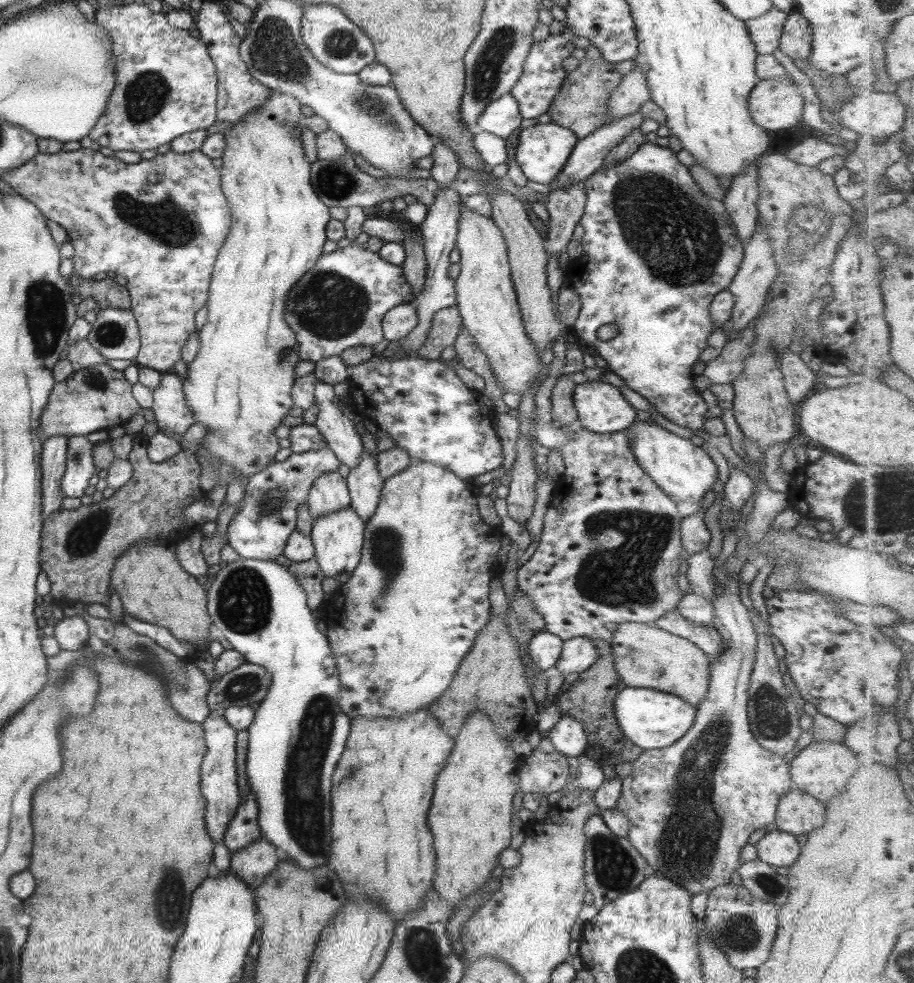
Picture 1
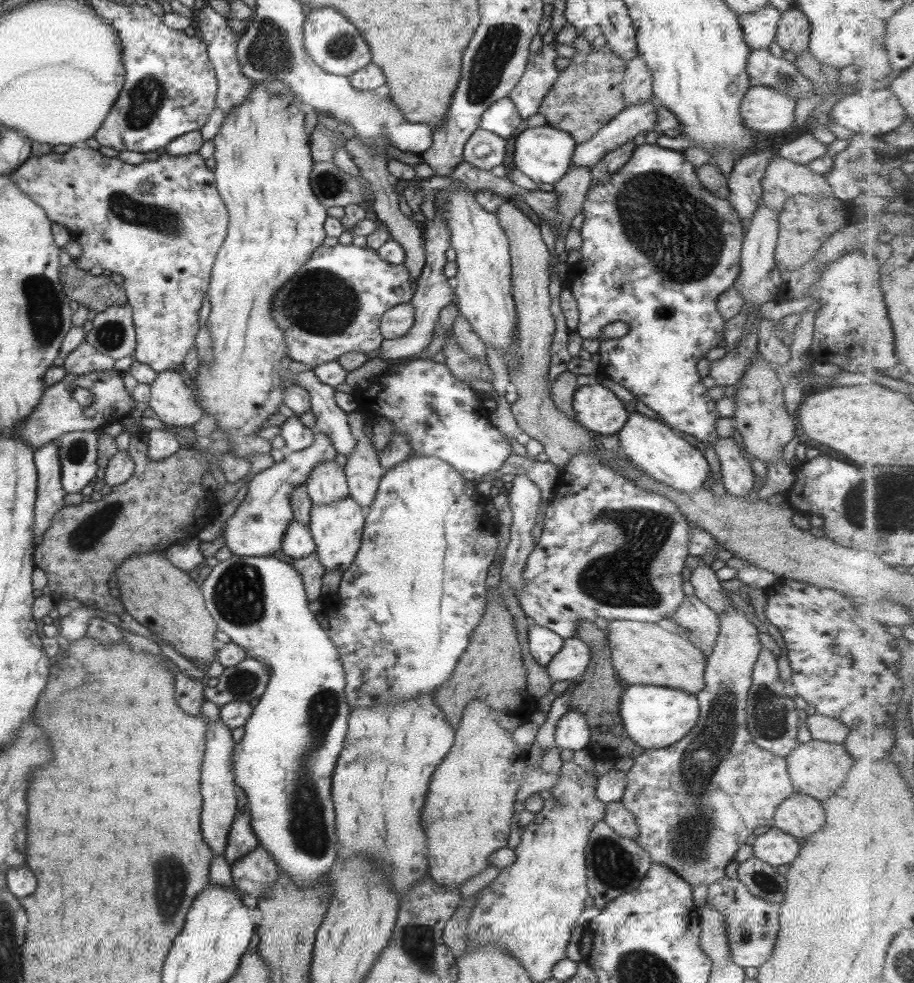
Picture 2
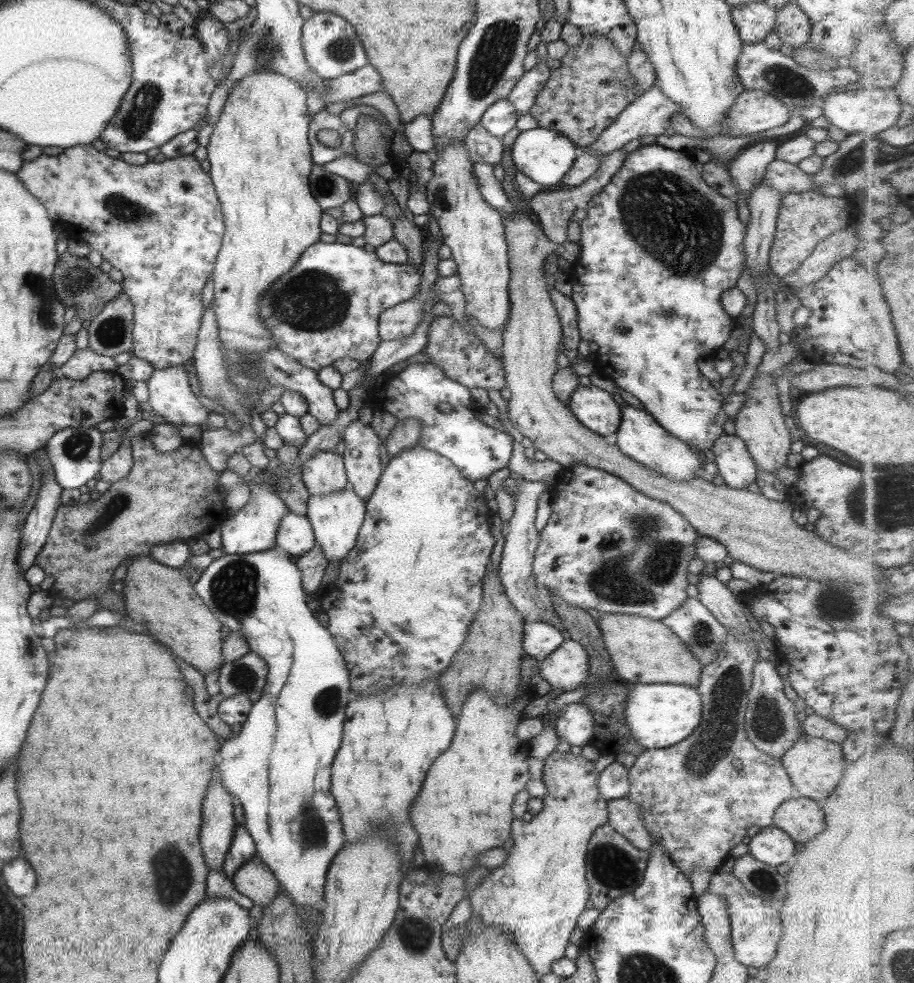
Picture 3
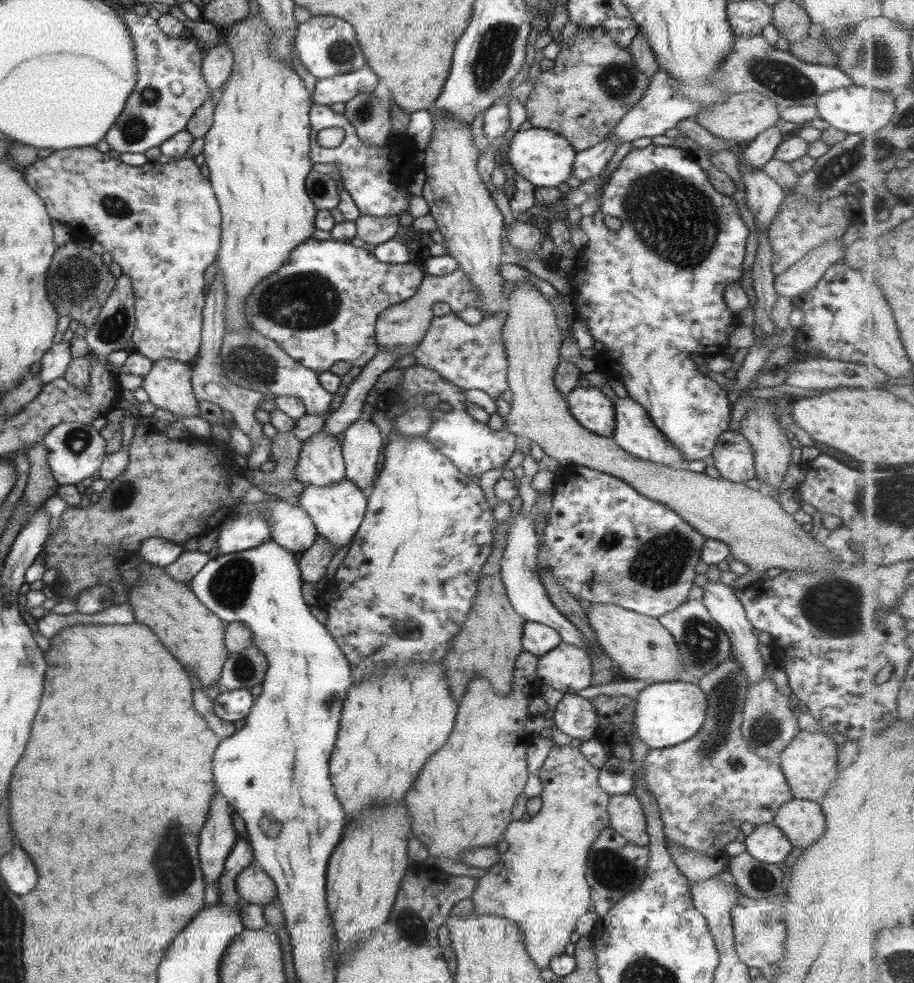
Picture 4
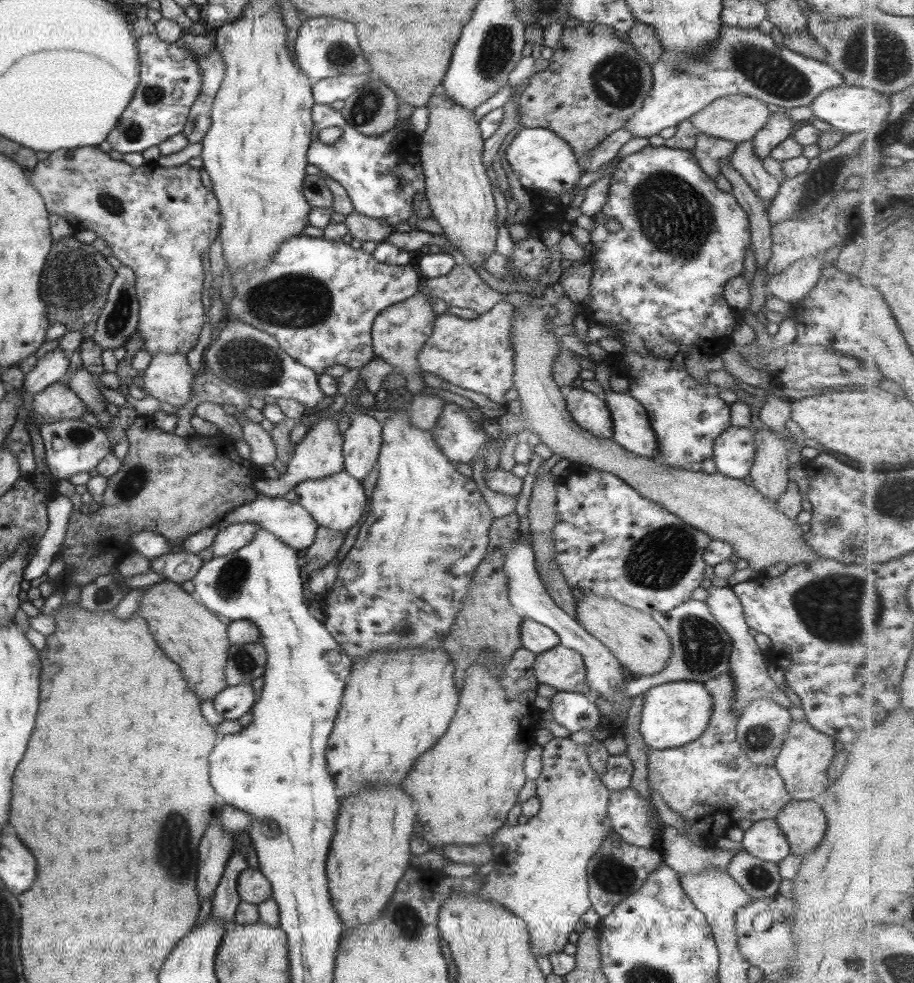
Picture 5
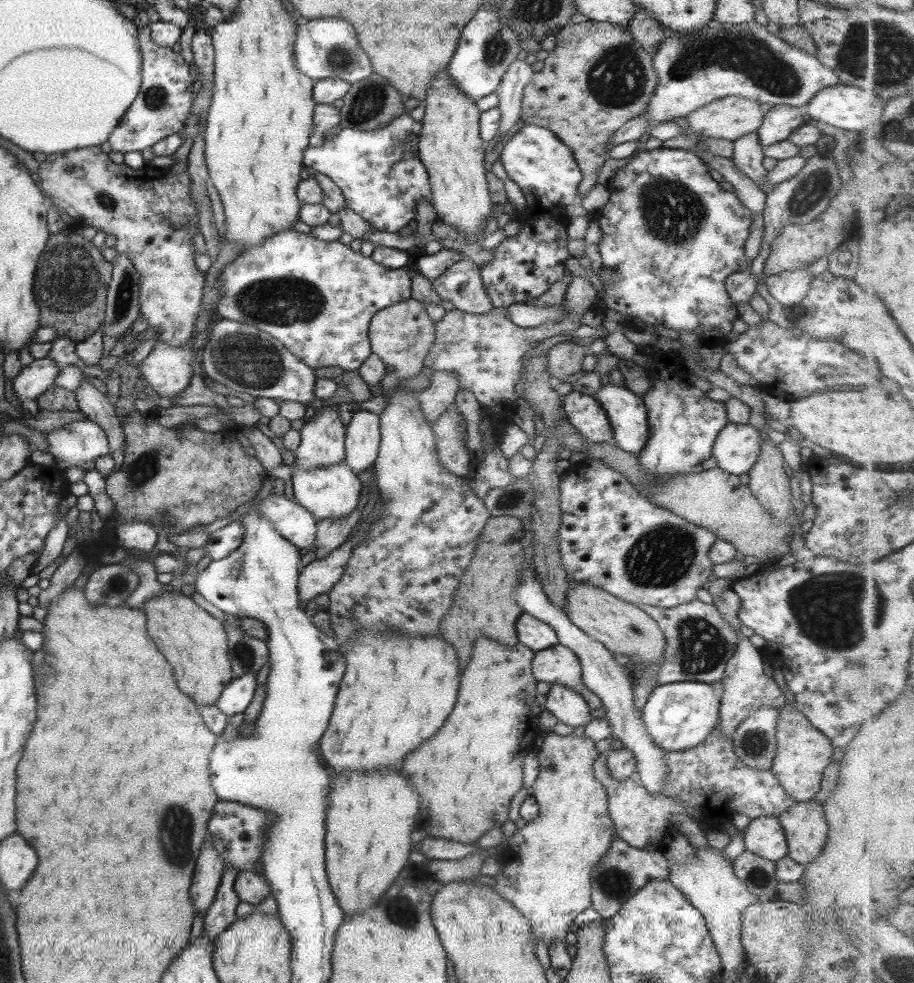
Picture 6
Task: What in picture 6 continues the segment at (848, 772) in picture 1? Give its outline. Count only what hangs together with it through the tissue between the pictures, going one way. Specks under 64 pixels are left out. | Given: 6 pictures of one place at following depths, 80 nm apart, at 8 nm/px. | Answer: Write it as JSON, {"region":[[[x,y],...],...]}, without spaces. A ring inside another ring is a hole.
{"region":[[[783,703],[777,708],[775,723],[775,756],[772,758],[770,772],[777,779],[787,796],[796,802],[812,800],[820,790],[823,769],[837,757],[831,743],[796,708]]]}

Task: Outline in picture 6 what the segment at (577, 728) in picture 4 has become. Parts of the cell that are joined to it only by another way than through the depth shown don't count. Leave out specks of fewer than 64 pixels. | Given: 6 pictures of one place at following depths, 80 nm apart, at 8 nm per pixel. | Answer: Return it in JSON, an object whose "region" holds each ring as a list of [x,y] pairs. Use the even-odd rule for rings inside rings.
{"region":[[[553,683],[546,694],[543,702],[556,720],[567,726],[583,726],[593,717],[587,708],[586,700],[571,687]]]}

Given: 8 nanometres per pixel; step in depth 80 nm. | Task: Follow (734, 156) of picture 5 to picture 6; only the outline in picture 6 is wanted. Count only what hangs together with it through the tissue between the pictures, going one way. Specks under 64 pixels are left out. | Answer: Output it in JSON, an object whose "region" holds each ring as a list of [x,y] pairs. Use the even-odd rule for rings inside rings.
{"region":[[[756,132],[743,134],[732,142],[733,164],[762,190],[766,170],[762,165],[762,146]]]}

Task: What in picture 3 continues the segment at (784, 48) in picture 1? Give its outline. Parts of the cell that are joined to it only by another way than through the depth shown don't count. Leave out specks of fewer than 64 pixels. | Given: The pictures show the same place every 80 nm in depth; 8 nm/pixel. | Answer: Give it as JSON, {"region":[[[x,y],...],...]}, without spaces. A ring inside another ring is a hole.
{"region":[[[794,1],[776,10],[775,15],[774,29],[781,44],[794,49],[808,42],[810,24]]]}

